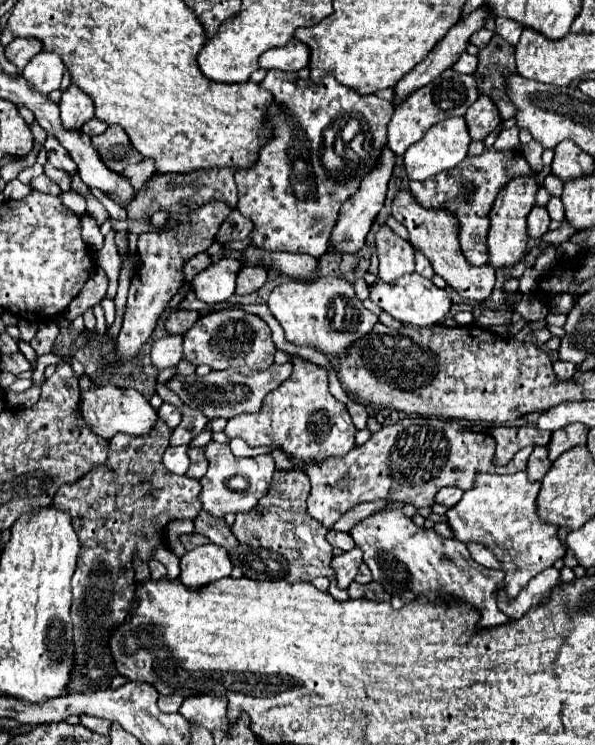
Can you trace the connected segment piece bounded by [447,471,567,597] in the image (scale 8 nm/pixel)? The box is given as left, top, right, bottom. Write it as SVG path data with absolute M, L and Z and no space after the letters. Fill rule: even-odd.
M525 471L513 475L479 473L475 489L465 491L463 499L447 511L455 539L463 543L479 541L501 559L505 571L503 587L509 597L517 597L529 579L551 567L557 559L563 559L567 553L567 547L557 537L557 527L541 521L537 515L539 489L541 483L529 481Z

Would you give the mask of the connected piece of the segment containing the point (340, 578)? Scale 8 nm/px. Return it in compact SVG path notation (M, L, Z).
M351 549L339 557L333 557L333 569L335 569L335 579L339 583L341 589L347 589L349 583L355 579L357 571L359 571L359 565L363 563L363 553L361 549Z

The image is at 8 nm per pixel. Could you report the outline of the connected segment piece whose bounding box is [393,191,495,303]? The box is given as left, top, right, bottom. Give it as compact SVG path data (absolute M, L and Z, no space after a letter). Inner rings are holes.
M399 191L393 201L393 217L407 227L413 247L419 249L423 255L427 255L427 259L433 265L433 271L447 281L447 287L457 291L463 299L471 299L477 303L483 303L491 295L495 285L495 269L491 269L489 265L475 267L469 261L465 261L459 247L459 239L457 239L459 227L453 213L423 209L409 191Z

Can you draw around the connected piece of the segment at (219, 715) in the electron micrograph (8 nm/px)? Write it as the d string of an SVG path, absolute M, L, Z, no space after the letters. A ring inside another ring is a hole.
M213 693L207 695L195 695L195 697L185 697L179 713L191 721L199 723L205 729L229 729L227 721L227 699L225 697L215 697Z

